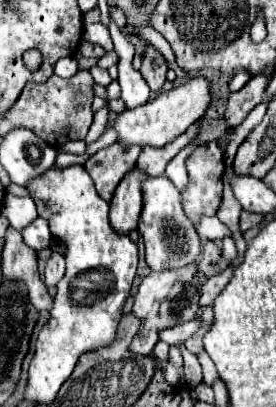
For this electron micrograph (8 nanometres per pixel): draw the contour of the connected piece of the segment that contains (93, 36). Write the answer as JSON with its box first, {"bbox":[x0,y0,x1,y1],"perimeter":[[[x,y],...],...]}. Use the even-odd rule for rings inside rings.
{"bbox":[83,23,114,53],"perimeter":[[[101,23],[85,25],[83,30],[83,39],[90,41],[91,43],[97,42],[105,49],[106,53],[114,50],[114,45],[108,28]]]}

